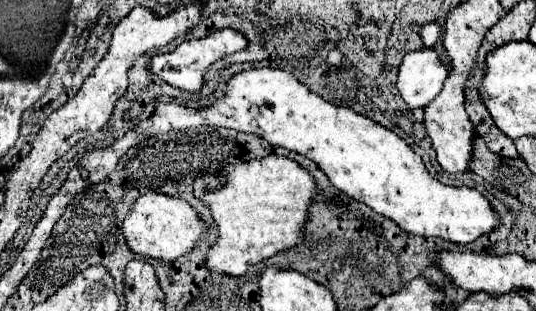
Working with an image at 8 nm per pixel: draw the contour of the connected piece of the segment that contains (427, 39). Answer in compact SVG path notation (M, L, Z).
M436 21L424 25L420 29L420 37L422 37L422 47L432 47L440 39L440 25Z

